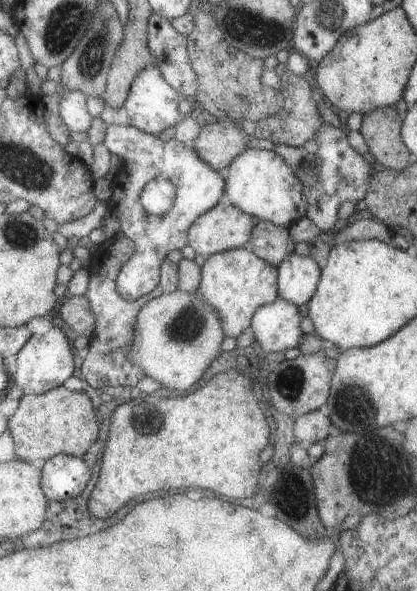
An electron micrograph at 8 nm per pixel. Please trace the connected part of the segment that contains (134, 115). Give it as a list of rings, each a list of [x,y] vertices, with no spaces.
[[[150,64],[148,67],[141,69],[132,80],[123,109],[114,109],[105,102],[104,110],[100,116],[107,124],[132,126],[140,131],[158,135],[166,127],[174,126],[178,117],[182,116],[181,113],[178,113],[176,105],[178,105],[176,89],[169,85],[159,69],[156,69],[156,66]]]

